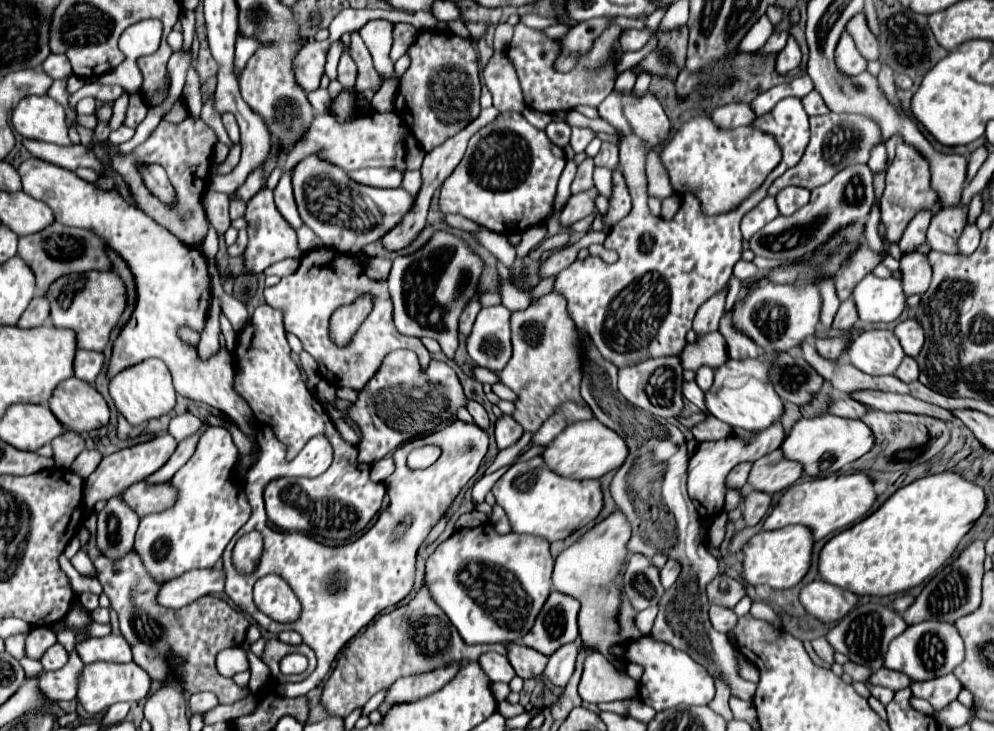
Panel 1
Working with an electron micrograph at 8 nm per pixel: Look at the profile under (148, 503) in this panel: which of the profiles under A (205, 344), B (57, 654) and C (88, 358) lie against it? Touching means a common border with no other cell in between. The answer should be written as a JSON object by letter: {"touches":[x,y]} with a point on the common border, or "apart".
{"A":"apart","B":"apart","C":"apart"}

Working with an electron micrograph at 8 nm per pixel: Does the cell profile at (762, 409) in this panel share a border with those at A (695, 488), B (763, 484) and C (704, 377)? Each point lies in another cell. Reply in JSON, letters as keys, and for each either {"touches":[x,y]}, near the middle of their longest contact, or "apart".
{"A":{"touches":[768,427]},"B":"apart","C":{"touches":[713,381]}}

